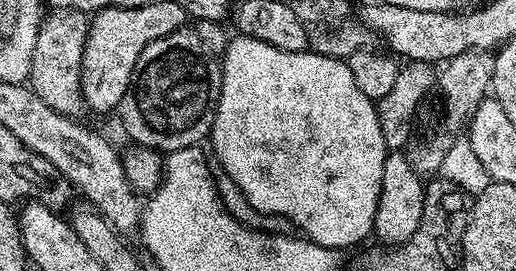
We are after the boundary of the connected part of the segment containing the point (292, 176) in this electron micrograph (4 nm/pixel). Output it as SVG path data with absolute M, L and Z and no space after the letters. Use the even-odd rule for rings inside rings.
M236 35L229 40L228 45L225 47L222 54L222 60L218 65L218 72L220 75L220 87L216 95L216 104L214 106L214 112L212 115L212 127L210 130L210 142L212 141L211 152L214 154L216 152L216 157L220 160L220 165L224 168L224 173L233 181L234 184L240 188L240 193L242 196L248 200L248 205L252 209L257 209L260 213L269 213L272 217L285 217L288 221L293 221L297 225L299 232L303 236L307 237L308 240L314 242L316 245L321 245L327 249L334 249L337 251L345 251L351 245L356 245L359 241L364 241L367 237L371 238L373 236L372 224L374 223L374 211L378 209L378 195L382 191L382 167L386 163L386 159L389 155L389 147L386 142L383 141L382 127L379 126L379 117L376 114L376 105L374 101L367 98L366 95L358 89L356 83L354 83L354 76L350 73L350 67L348 66L347 60L338 57L327 57L321 53L314 53L311 51L305 51L302 53L295 53L294 51L282 51L278 47L270 47L270 43L266 43L262 39L254 39L253 37L246 37L243 35Z

